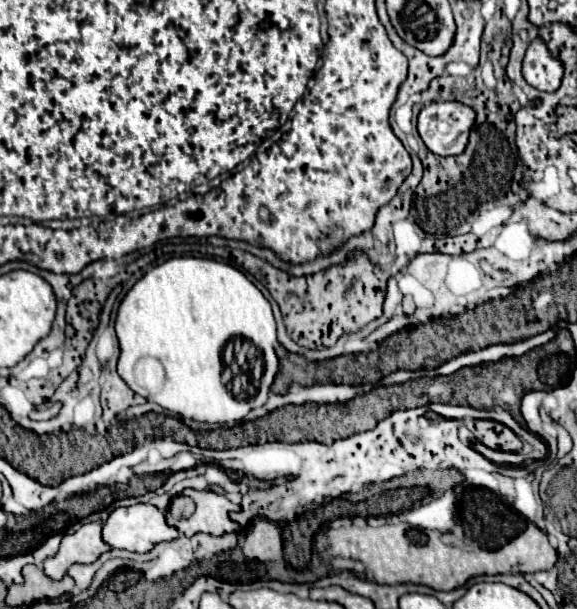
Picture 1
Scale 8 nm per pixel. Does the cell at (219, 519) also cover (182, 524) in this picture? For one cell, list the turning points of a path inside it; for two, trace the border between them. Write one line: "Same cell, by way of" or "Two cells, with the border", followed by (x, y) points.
Same cell, by way of (199, 518)

